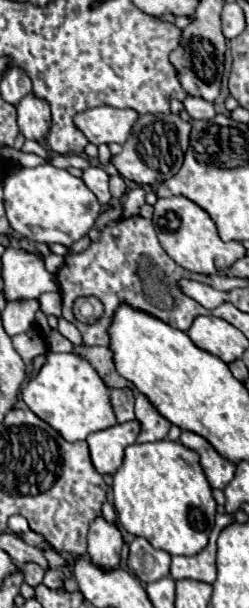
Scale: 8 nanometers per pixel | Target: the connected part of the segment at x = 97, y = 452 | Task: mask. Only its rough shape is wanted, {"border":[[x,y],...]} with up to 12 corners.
{"border":[[136,419],[92,433],[86,441],[96,471],[116,473],[136,441]]}

